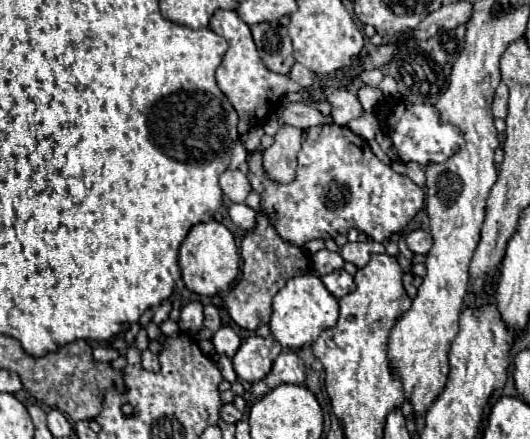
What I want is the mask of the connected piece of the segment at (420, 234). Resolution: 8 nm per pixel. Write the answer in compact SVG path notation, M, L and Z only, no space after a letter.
M417 229L417 231L411 231L407 237L405 237L405 243L409 247L409 251L413 253L427 253L433 245L433 237L429 231L423 231L423 229Z

